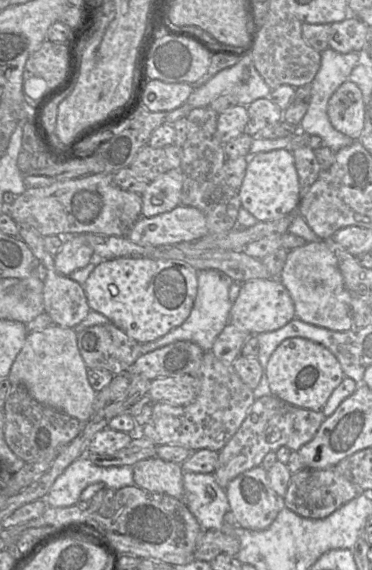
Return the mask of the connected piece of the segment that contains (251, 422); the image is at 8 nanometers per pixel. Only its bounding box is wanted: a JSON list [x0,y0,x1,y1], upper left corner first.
[213,395,326,487]

